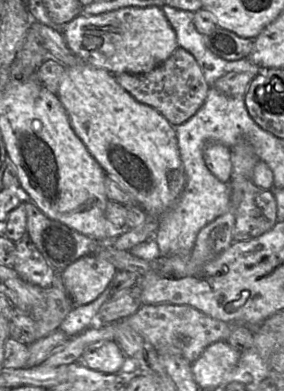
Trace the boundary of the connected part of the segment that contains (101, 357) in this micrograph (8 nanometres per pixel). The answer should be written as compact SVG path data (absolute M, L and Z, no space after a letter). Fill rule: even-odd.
M101 340L84 350L80 361L87 367L104 374L120 372L125 354L115 340Z

